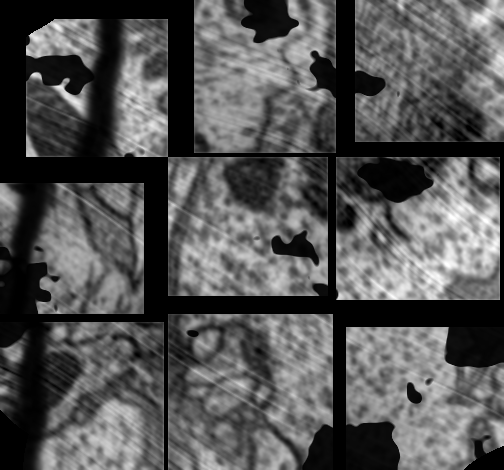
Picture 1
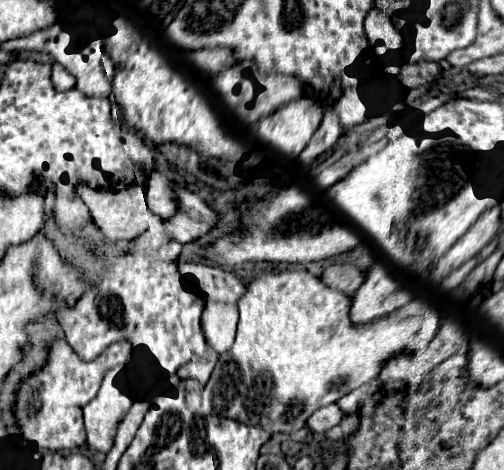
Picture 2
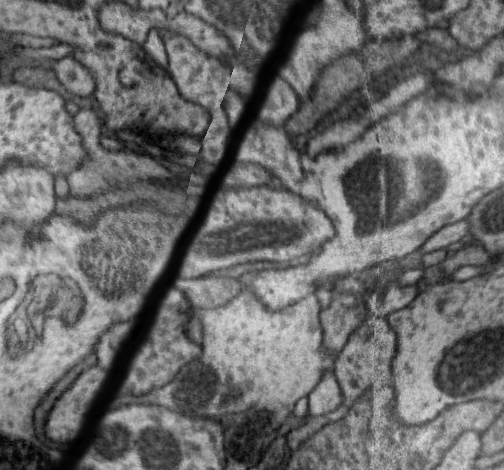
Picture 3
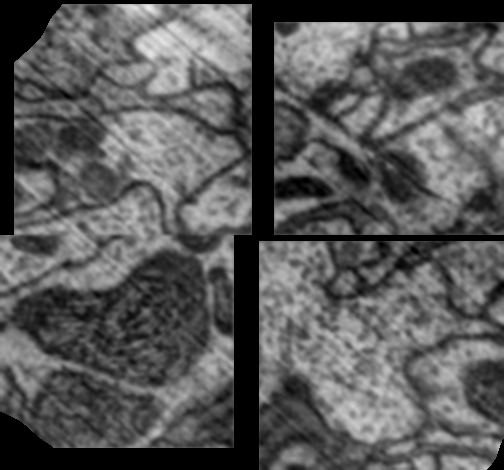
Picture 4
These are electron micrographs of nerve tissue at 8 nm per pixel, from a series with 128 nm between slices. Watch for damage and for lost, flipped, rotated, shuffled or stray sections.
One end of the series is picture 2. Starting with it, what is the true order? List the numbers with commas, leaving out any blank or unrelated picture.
2, 3, 4, 1

